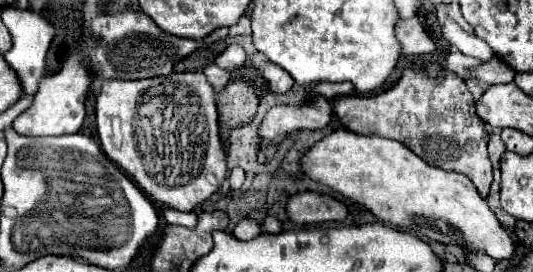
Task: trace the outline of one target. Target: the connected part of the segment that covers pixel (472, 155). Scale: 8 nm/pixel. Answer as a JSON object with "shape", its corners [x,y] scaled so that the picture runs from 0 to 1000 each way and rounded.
{"shape":[[[762,254],[754,290],[720,342],[627,364],[627,408],[657,482],[750,518],[803,607],[871,636],[893,680],[901,724],[916,724],[923,673],[923,599],[912,548],[916,482],[893,430],[889,357],[859,268],[837,254],[829,283],[814,298],[795,268]]]}

